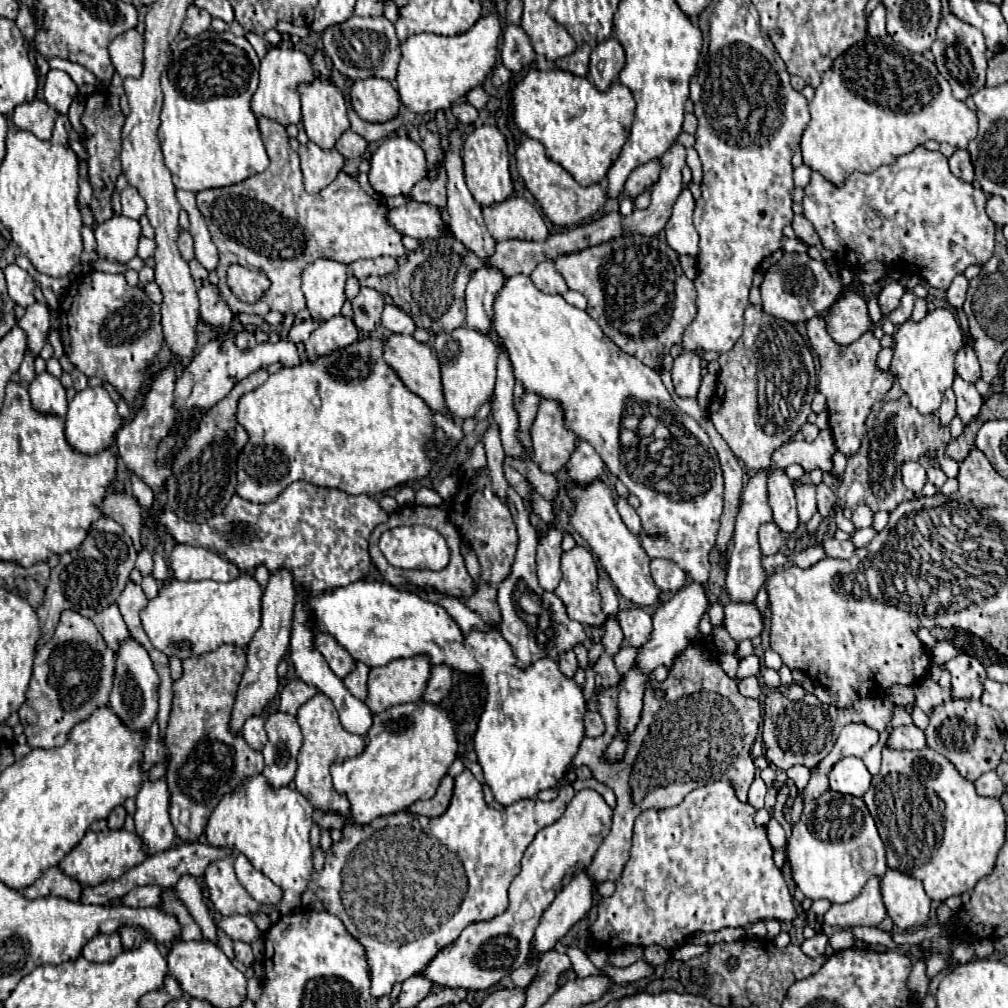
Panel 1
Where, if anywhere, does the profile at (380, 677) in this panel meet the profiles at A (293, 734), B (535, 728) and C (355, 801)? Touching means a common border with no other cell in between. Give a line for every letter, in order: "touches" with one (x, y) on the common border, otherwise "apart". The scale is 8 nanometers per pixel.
A: apart
B: touches (403, 658)
C: touches (397, 704)

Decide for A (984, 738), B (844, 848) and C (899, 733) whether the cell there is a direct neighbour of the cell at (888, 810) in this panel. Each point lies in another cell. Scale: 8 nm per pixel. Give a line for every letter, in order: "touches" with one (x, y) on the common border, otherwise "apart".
A: touches (950, 762)
B: touches (878, 833)
C: touches (904, 749)

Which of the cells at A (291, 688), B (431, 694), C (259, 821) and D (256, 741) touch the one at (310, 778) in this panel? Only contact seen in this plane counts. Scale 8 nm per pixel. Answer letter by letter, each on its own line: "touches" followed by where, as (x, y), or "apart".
A: touches (304, 703)
B: apart
C: touches (307, 799)
D: apart

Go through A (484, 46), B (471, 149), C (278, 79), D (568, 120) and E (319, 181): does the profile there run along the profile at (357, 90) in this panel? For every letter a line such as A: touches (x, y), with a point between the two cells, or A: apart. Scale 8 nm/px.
A: touches (397, 93)
B: apart
C: apart
D: apart
E: apart

